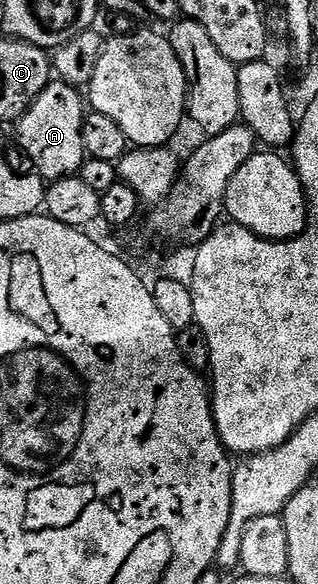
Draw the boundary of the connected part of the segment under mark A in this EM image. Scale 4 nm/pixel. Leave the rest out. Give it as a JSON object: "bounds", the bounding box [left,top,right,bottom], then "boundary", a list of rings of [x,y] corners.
{"bounds":[16,79,87,183],"boundary":[[[60,79],[50,80],[39,99],[31,106],[21,120],[16,122],[17,141],[23,152],[29,156],[36,172],[46,182],[52,183],[64,177],[75,177],[85,166],[87,154],[83,147],[83,127],[87,101],[82,90],[76,85],[68,85]]]}

